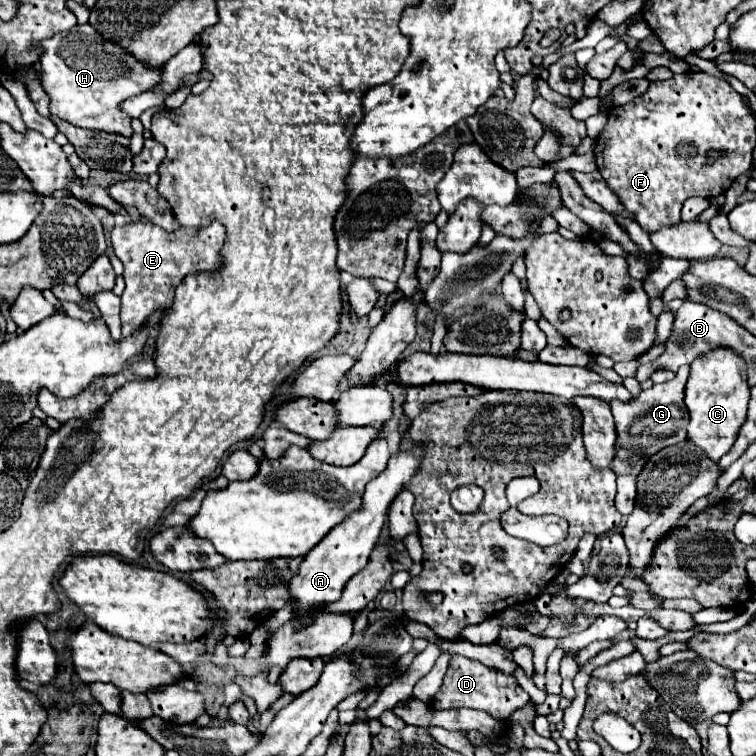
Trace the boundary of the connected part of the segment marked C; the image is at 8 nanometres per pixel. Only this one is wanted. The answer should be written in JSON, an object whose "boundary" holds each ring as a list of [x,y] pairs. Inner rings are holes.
{"boundary":[[[719,346],[713,352],[705,352],[691,364],[691,376],[685,386],[685,404],[691,416],[687,436],[691,442],[695,442],[699,448],[705,450],[705,454],[717,462],[727,450],[731,448],[731,442],[735,442],[735,434],[739,432],[739,426],[745,422],[747,416],[747,402],[749,402],[749,384],[747,384],[747,362],[741,354],[737,354],[731,348]]]}

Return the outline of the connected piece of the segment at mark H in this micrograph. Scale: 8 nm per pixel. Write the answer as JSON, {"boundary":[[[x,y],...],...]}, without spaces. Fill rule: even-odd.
{"boundary":[[[77,24],[43,42],[41,86],[51,100],[51,114],[79,128],[119,132],[131,136],[131,118],[119,112],[119,104],[159,82],[159,70],[147,70],[123,48],[103,40],[89,24]]]}

